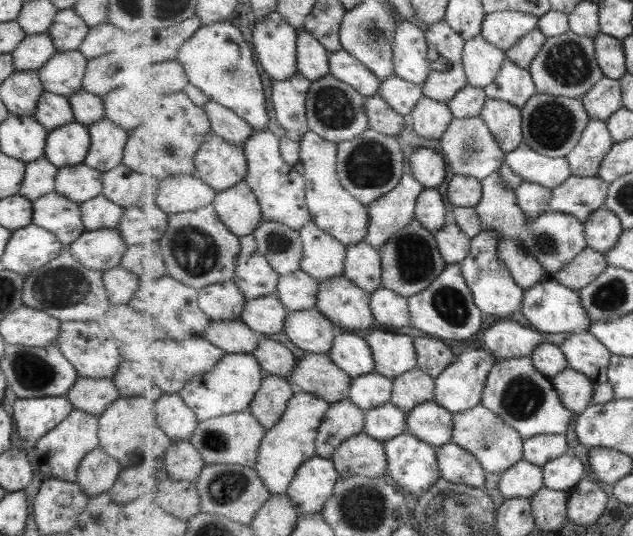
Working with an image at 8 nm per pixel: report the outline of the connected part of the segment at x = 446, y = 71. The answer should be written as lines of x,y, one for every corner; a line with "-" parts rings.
444,19
429,27
426,32
429,41
429,56
442,66
433,69
424,83
425,97
449,103
451,99
469,84
465,72
463,54
465,40

